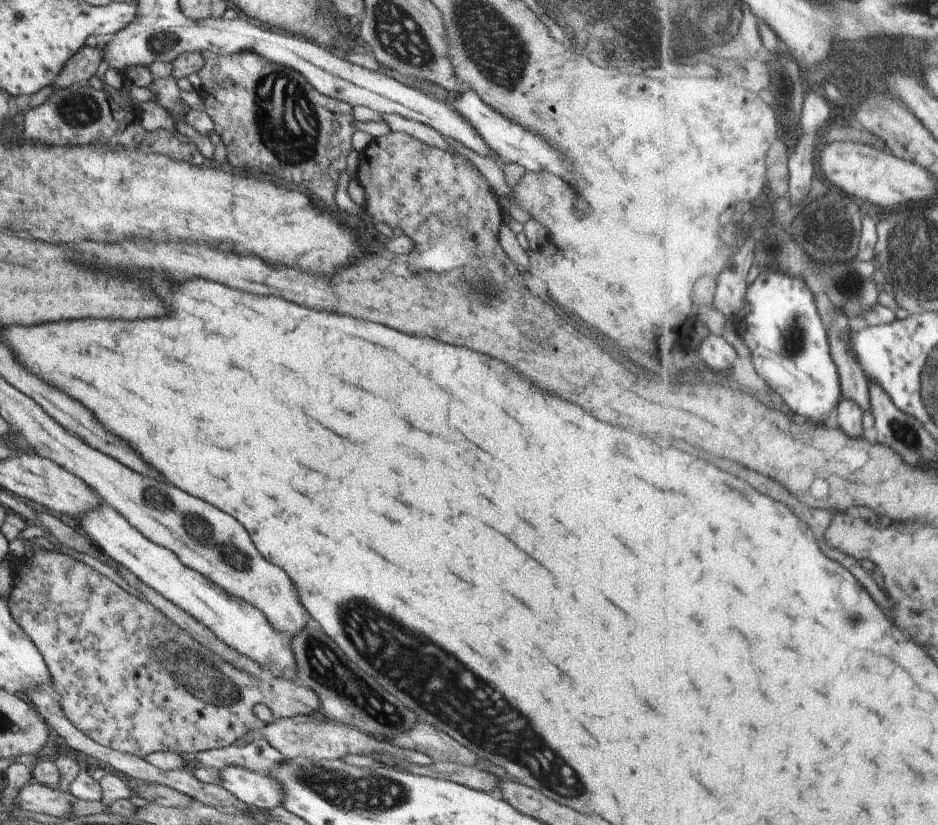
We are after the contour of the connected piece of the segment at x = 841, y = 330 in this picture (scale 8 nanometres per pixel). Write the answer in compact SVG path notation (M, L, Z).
M833 305L830 316L830 347L839 368L843 397L852 398L863 410L872 412L868 378L853 350L850 314L844 308Z

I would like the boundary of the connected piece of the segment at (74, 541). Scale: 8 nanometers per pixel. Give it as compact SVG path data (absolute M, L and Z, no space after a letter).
M34 510L34 512L42 525L44 525L63 545L73 548L73 550L77 550L77 552L83 552L83 554L87 554L87 556L91 556L91 558L95 558L95 560L99 560L99 562L103 564L111 564L115 567L120 566L120 564L111 557L108 557L104 553L102 555L98 549L94 549L90 545L91 540L88 540L83 533L64 525L53 516L37 512L36 510Z

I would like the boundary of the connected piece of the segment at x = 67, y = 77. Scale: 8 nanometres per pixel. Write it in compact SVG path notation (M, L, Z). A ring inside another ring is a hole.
M99 39L93 47L83 45L60 70L60 82L85 81L93 76L103 57L103 43Z

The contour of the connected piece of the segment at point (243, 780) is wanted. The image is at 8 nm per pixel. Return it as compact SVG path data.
M241 767L219 769L221 786L243 804L255 809L271 809L282 804L283 789L279 782L267 775L249 772Z

